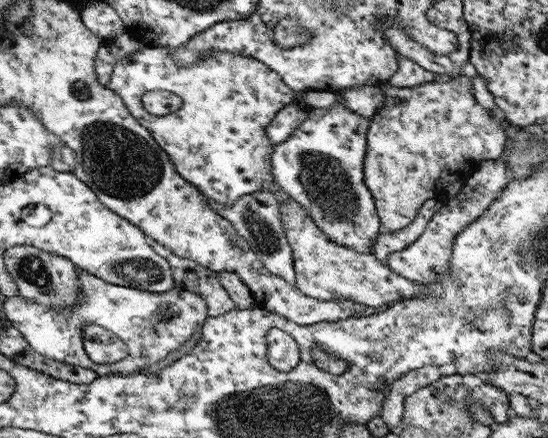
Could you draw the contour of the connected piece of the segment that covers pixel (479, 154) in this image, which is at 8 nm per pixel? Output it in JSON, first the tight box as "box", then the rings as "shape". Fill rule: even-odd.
{"box":[364,76,507,232],"shape":[[[461,76],[459,79],[450,81],[428,82],[416,87],[394,87],[384,85],[380,88],[386,97],[386,101],[371,117],[371,125],[367,129],[367,146],[364,158],[364,184],[366,184],[368,189],[370,189],[371,193],[374,195],[375,208],[378,210],[380,223],[383,229],[391,232],[398,231],[408,224],[411,224],[418,215],[419,209],[423,207],[423,203],[426,200],[432,200],[434,198],[436,189],[440,189],[440,183],[446,183],[446,186],[448,186],[448,183],[456,181],[466,182],[466,180],[477,170],[477,167],[481,162],[501,159],[506,145],[507,134],[504,133],[503,127],[499,124],[499,121],[491,115],[489,109],[479,104],[478,98],[475,97],[474,80],[468,76]],[[391,97],[400,97],[400,117],[390,117],[390,115],[386,115],[386,111],[390,111],[390,109],[387,108],[387,101],[391,100]]]}

